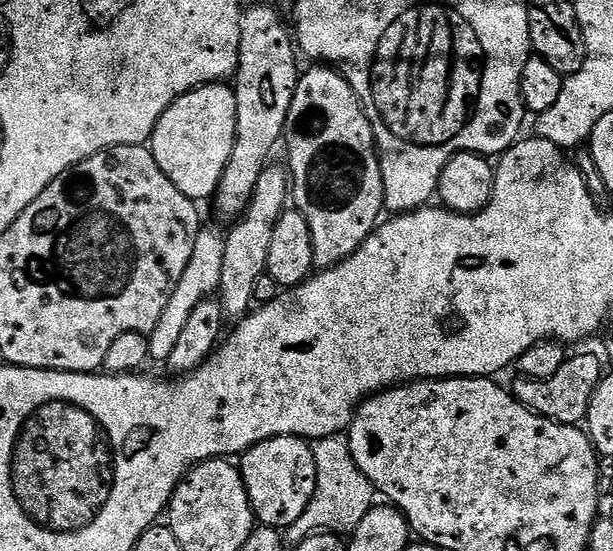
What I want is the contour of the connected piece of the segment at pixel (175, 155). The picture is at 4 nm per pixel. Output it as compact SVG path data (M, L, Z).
M225 82L207 83L204 87L191 89L187 95L172 104L168 110L158 116L156 129L151 133L148 146L156 157L156 165L164 169L168 181L180 189L190 199L195 201L209 200L217 191L224 169L232 157L232 145L236 141L236 97L233 86Z

